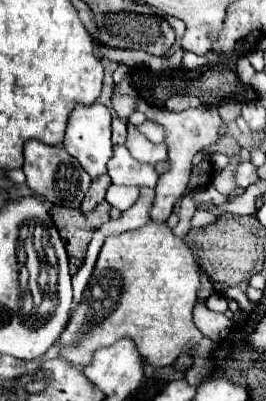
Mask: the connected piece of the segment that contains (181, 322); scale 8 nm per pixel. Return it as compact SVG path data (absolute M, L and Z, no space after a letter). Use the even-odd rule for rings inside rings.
M150 219L144 227L108 237L98 255L92 279L84 291L84 299L70 317L64 333L60 335L62 351L60 357L70 361L74 367L82 369L90 361L90 349L102 349L116 341L118 337L134 337L142 357L154 365L164 367L172 363L180 353L202 353L212 347L212 341L204 337L192 323L192 309L198 301L200 289L200 265L196 259L194 245L184 237L172 233L168 223L158 223Z

